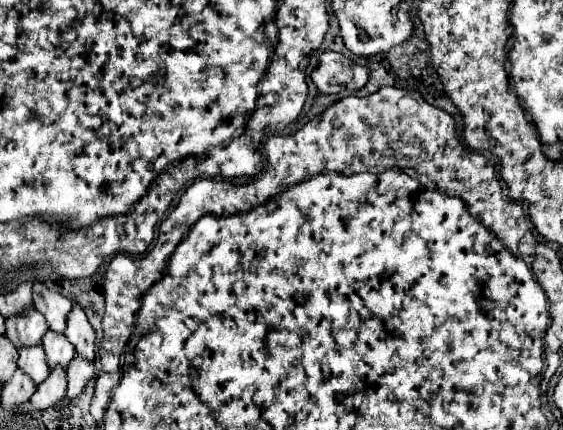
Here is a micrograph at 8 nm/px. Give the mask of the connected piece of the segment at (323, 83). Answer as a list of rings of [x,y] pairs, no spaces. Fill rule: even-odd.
[[[324,51],[320,55],[318,69],[312,71],[312,81],[324,95],[358,91],[368,83],[368,67],[356,65],[342,53]]]

